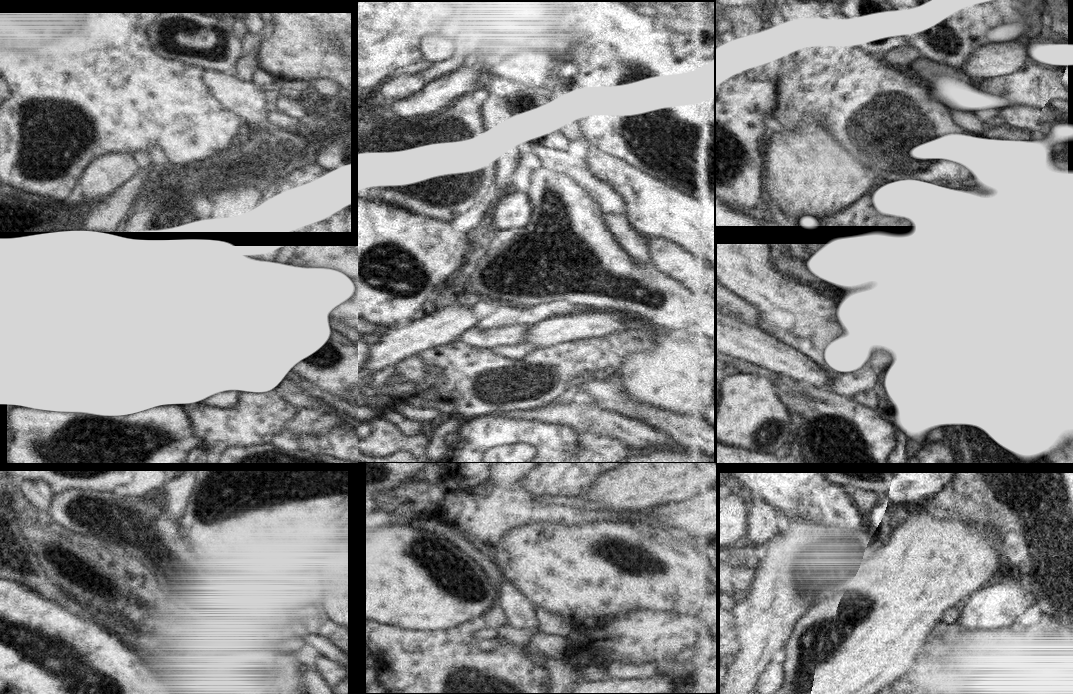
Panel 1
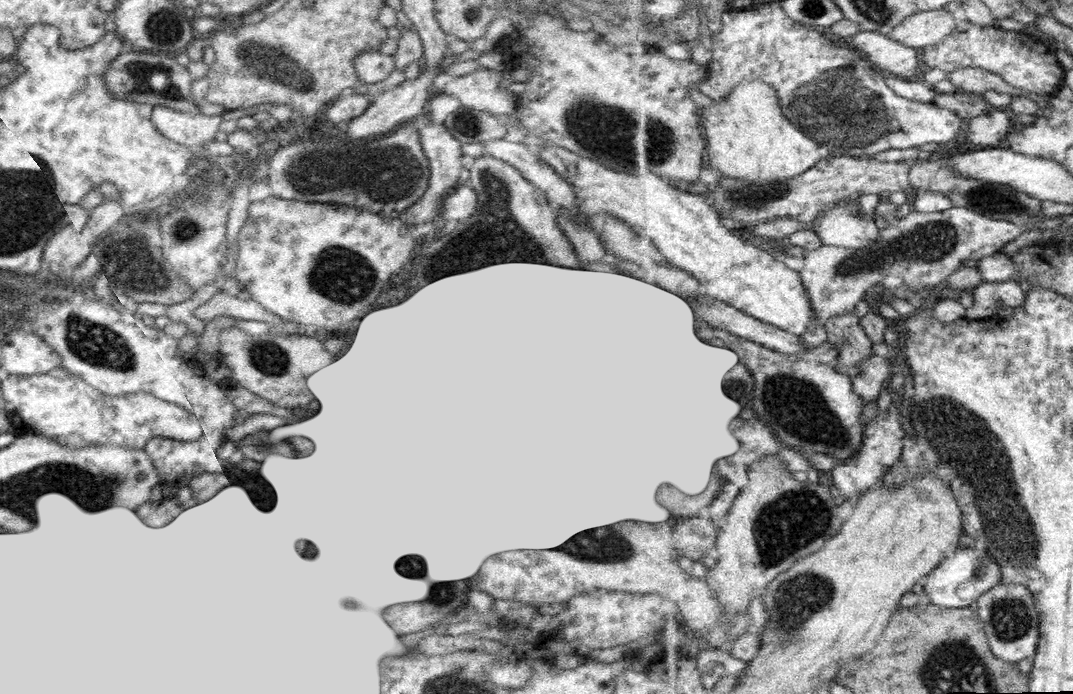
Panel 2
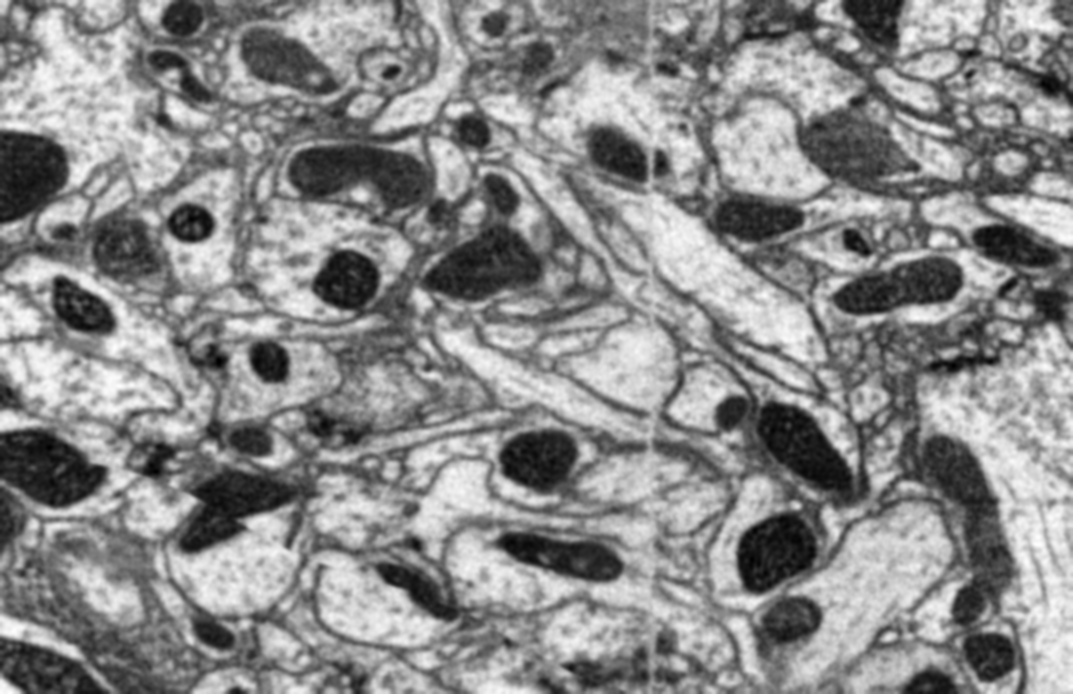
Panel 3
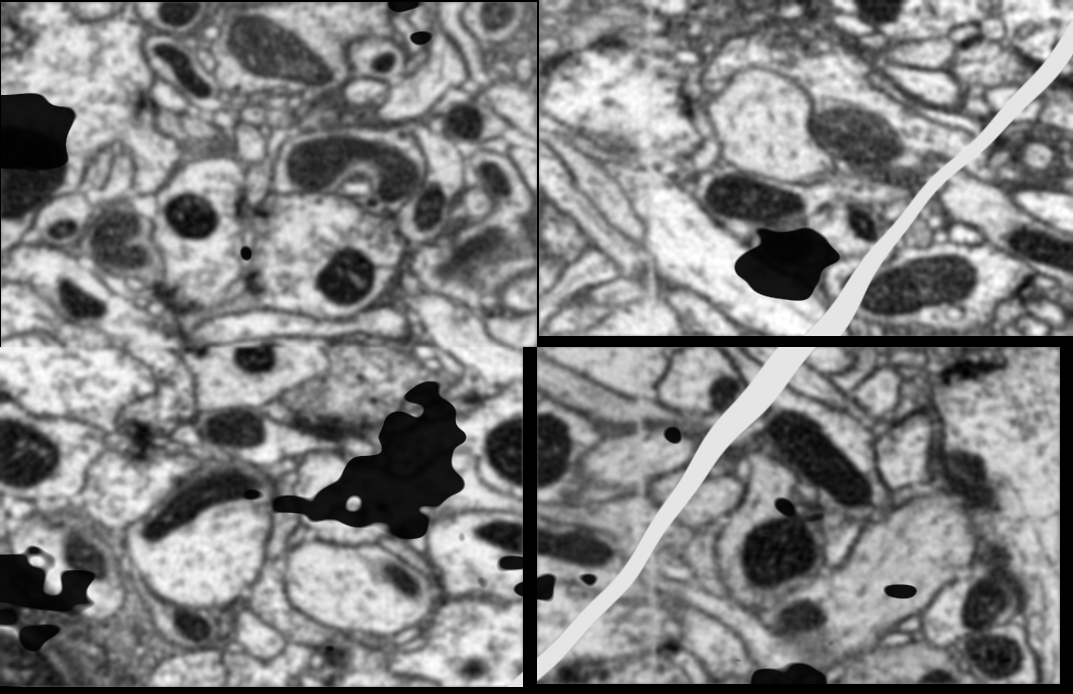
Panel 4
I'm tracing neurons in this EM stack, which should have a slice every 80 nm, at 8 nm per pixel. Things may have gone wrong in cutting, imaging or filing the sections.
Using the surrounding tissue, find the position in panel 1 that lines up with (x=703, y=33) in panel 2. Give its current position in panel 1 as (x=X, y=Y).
(x=761, y=22)

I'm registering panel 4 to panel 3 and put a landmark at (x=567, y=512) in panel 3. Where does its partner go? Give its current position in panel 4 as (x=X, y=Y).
(x=558, y=500)

